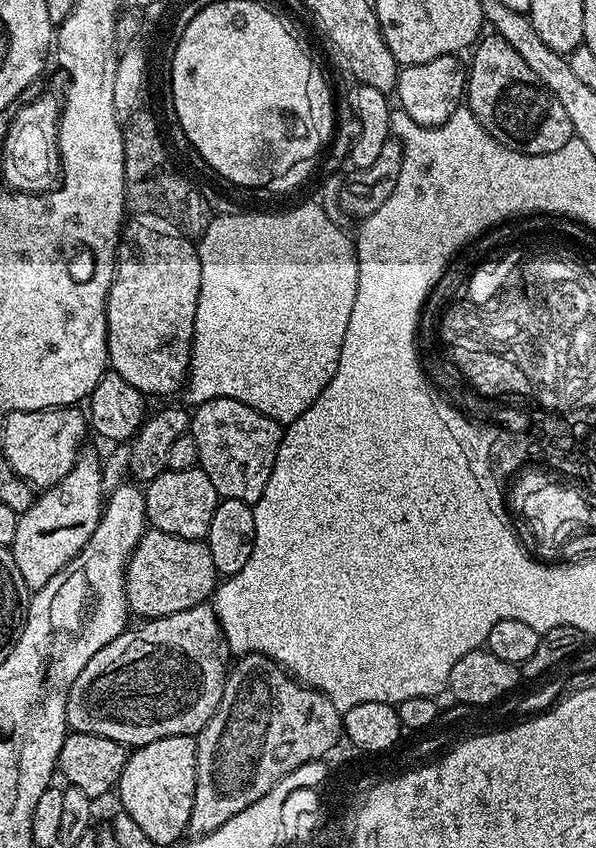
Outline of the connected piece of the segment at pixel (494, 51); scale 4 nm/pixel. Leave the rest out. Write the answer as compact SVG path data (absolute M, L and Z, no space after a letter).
M488 34L475 45L472 54L472 64L470 60L466 68L466 106L499 144L527 156L541 156L562 150L562 146L573 139L570 117L563 110L562 102L558 102L558 98L554 98L554 94L550 94L550 90L536 77L534 70L522 62L518 50L514 50L510 42L501 36Z

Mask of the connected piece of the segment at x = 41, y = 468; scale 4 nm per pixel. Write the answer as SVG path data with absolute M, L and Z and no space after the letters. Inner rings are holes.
M79 407L8 412L5 417L2 455L26 483L32 485L33 489L43 490L52 488L59 480L66 478L66 474L70 474L77 456L85 447L84 435L90 432L88 417Z

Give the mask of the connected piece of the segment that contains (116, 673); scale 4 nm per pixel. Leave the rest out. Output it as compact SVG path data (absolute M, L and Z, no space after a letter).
M205 602L137 624L102 646L74 678L66 702L69 729L114 738L132 750L162 738L195 737L218 710L230 671L228 643L215 607Z

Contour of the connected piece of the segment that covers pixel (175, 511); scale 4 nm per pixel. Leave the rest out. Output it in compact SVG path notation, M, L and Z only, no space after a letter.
M200 467L169 470L158 474L158 478L147 481L144 497L148 522L152 528L187 540L204 540L207 537L210 518L214 518L218 497L214 490L214 482L210 482L210 478Z

